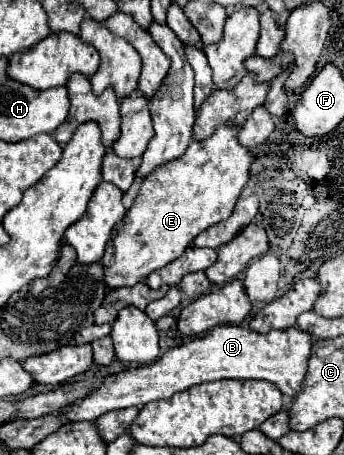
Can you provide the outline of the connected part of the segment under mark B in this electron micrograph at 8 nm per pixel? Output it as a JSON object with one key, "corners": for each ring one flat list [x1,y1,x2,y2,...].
{"corners":[[241,325,213,327,207,335,169,349,151,365,111,375,97,391,89,393,85,399,75,401,71,407,63,409,63,413,71,421,95,421,107,411,133,405,143,407,151,401,171,399,177,391,185,391,193,385,219,379,265,379,275,383,281,393,297,397,307,377,311,341,313,335,295,327,269,331,267,335,259,335]]}

